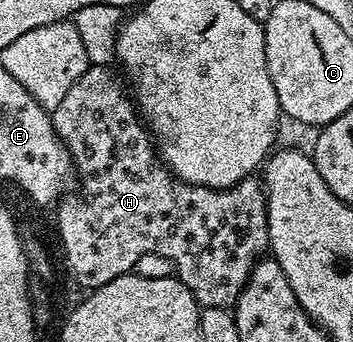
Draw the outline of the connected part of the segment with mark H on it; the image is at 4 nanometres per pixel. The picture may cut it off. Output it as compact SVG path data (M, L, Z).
M90 66L86 73L72 86L61 99L60 104L52 111L52 119L56 134L62 140L62 145L70 152L73 171L82 179L83 196L74 196L71 200L63 199L57 205L58 226L56 225L56 235L63 244L63 254L65 256L65 267L70 268L72 280L79 284L82 290L93 290L112 282L112 278L120 278L134 272L136 262L144 258L144 254L160 254L174 263L174 270L177 279L181 280L184 286L196 298L196 302L202 308L230 308L237 304L238 296L244 290L248 278L252 274L255 264L260 257L269 249L270 239L268 238L268 214L266 213L266 193L261 183L257 184L257 179L247 178L240 181L231 188L205 188L195 184L185 184L178 179L165 164L162 163L157 151L155 141L152 139L145 123L140 119L140 113L135 101L130 100L122 93L122 88L118 85L116 77L110 73L109 67Z

